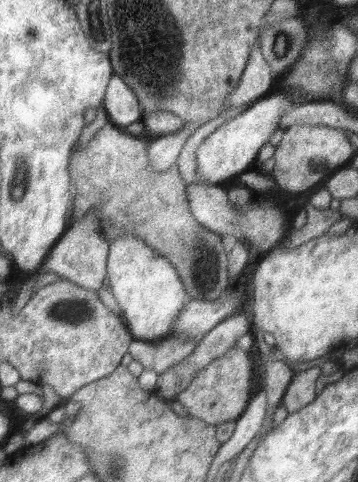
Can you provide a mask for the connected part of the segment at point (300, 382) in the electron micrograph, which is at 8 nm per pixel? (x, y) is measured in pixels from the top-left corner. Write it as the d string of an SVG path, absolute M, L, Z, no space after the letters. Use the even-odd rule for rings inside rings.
M314 366L295 373L285 395L282 404L286 407L289 414L306 406L317 396L315 387L321 373L322 366Z

